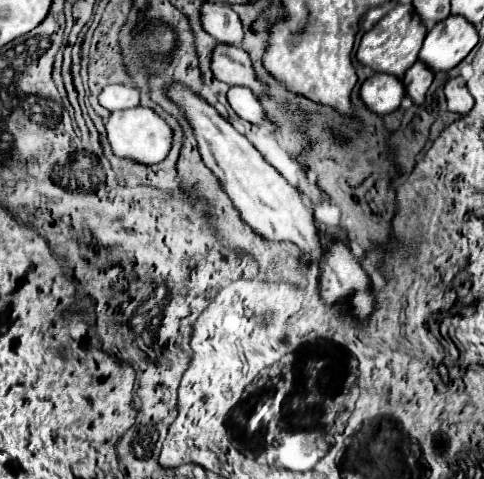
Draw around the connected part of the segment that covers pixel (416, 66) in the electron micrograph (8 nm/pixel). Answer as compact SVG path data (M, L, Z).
M420 60L414 62L406 70L402 82L406 86L406 92L416 100L416 104L422 104L424 102L426 92L428 92L430 84L432 84L432 78L434 78L434 72L424 62L420 62Z

